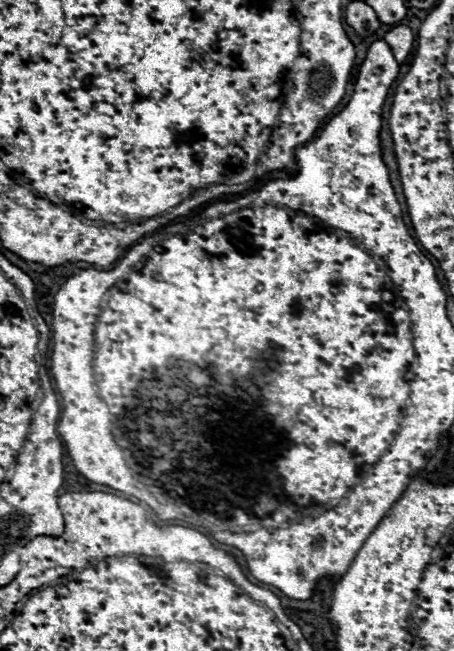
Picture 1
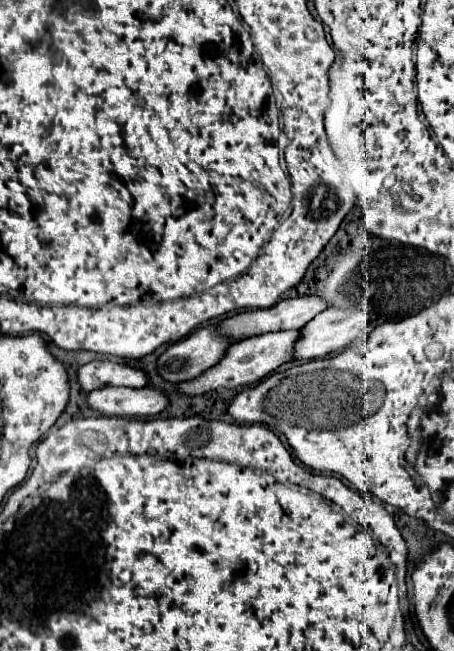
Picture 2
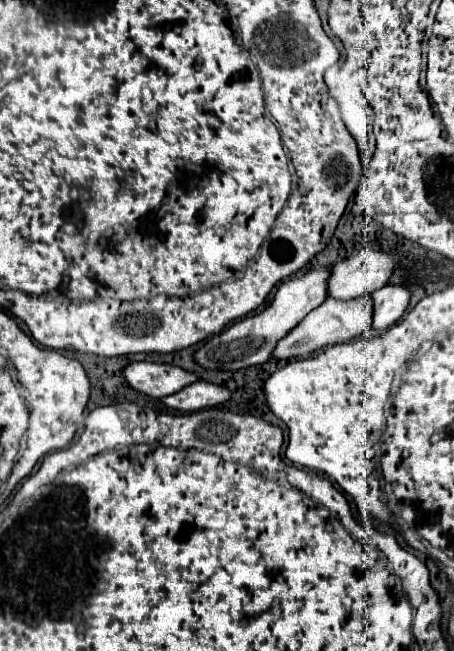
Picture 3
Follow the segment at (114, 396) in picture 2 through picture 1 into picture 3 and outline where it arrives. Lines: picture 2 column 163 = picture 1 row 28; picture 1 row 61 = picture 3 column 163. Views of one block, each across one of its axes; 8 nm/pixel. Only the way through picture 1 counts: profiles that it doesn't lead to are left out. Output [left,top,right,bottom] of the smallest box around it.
[160,380,230,412]

